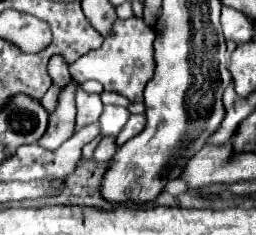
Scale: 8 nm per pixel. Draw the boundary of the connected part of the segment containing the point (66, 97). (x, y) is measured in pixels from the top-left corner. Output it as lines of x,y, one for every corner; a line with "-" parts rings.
69,82
59,98
57,110
49,116
49,126
43,138
37,142
37,146
45,146
45,150
55,150
65,140
69,140
75,134
75,86
77,82

